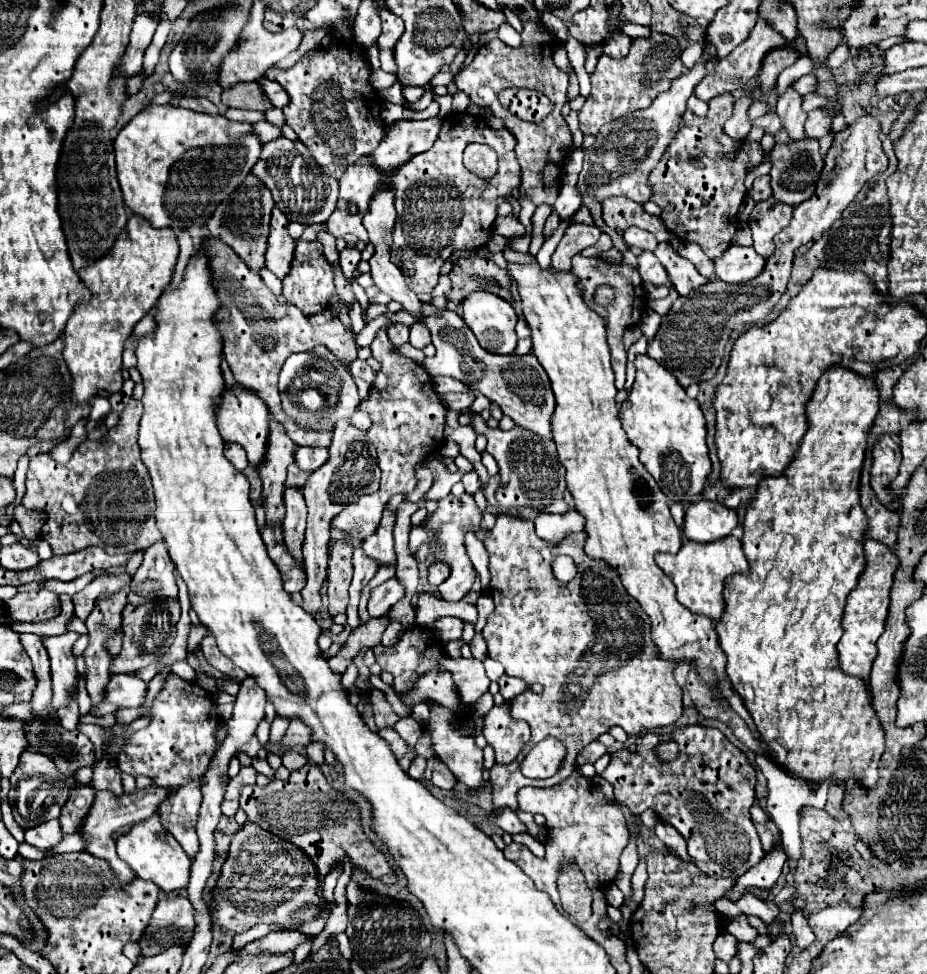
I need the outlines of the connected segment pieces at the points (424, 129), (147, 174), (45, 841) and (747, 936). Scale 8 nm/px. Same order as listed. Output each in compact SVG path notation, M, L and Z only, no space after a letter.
M440 117L424 121L396 121L390 127L384 127L384 137L370 153L370 157L380 173L390 177L402 163L432 147L440 125Z
M148 105L128 125L124 125L114 139L116 171L124 203L134 215L144 217L156 229L170 227L176 233L202 233L214 207L222 203L222 199L226 199L226 195L230 195L230 191L234 191L250 173L252 165L258 161L260 147L262 145L252 133L250 123L234 123L222 115L204 115L170 105Z
M56 819L52 821L46 821L46 823L40 823L32 829L26 831L26 843L38 847L38 849L48 849L48 847L54 847L60 839L62 839L62 829L60 829L60 823Z
M740 914L726 925L726 931L739 941L751 942L757 936L756 930L747 921L747 915Z

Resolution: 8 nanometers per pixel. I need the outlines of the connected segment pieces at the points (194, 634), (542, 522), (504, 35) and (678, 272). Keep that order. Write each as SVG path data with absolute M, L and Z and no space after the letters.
M192 627L192 631L190 631L190 637L188 637L188 653L190 651L194 651L196 647L198 647L198 643L206 637L206 627Z
M568 509L562 515L538 513L534 525L536 525L538 537L544 539L546 543L552 543L554 545L554 543L560 543L566 535L576 533L576 531L582 531L584 517L578 511L574 511L574 509Z
M502 23L498 27L498 39L504 41L506 45L510 45L510 47L520 47L520 43L522 43L520 33L510 23Z
M658 243L658 249L654 251L654 255L666 267L668 277L680 295L686 295L692 289L698 289L708 283L708 279L704 275L698 275L696 267L690 261L682 259L678 253L674 253L668 243Z

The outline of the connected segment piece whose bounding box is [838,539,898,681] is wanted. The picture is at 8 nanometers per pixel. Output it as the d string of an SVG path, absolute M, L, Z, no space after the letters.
M874 539L864 541L864 553L866 553L866 567L858 579L858 585L848 595L848 603L842 617L842 629L844 635L838 643L838 661L840 669L846 675L858 677L862 681L870 679L870 667L876 659L876 641L884 631L886 615L888 615L888 603L890 603L890 587L892 587L892 575L898 567L898 557L882 543Z

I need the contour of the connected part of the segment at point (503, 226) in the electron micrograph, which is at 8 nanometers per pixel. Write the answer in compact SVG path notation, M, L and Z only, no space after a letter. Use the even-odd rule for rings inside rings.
M508 215L508 217L496 217L496 221L494 221L494 233L504 235L504 237L512 237L512 235L526 233L526 229L524 229L524 225L518 219L514 219L512 215Z

